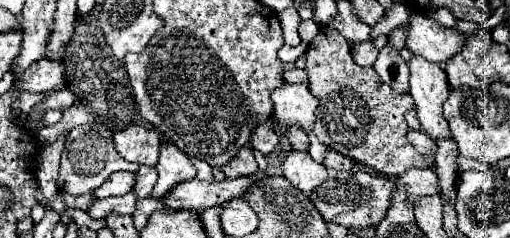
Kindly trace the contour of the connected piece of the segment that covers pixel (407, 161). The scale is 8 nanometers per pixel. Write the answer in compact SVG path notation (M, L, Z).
M331 26L321 28L321 32L309 42L307 48L307 72L309 72L309 90L319 100L317 120L313 126L313 134L335 152L351 156L355 162L375 168L383 176L397 176L409 168L429 168L429 162L423 154L419 154L411 142L407 140L409 126L405 122L405 114L415 108L413 96L409 92L397 92L389 84L385 84L373 68L361 68L353 62L349 42Z

